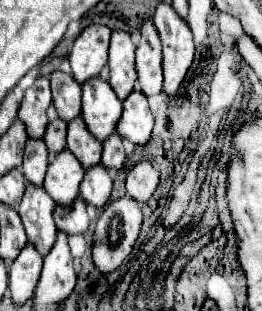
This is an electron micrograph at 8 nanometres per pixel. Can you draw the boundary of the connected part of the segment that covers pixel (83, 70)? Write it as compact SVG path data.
M87 26L75 40L69 54L73 78L77 84L85 84L91 78L97 78L107 64L111 30L107 26Z

